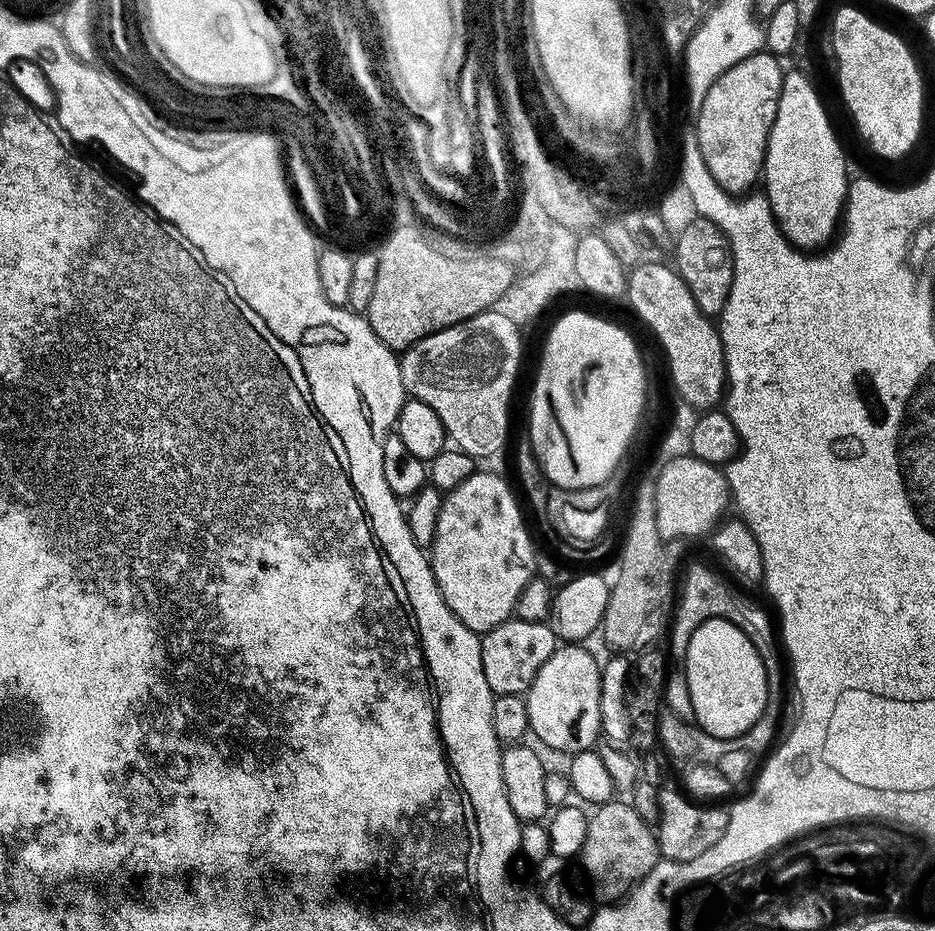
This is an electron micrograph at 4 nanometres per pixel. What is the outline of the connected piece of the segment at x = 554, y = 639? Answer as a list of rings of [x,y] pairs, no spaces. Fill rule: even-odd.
[[[509,618],[489,632],[483,633],[480,641],[482,650],[482,670],[486,674],[486,682],[490,682],[490,690],[496,696],[519,696],[527,693],[534,680],[534,674],[554,654],[558,647],[558,637],[551,623],[522,622]]]

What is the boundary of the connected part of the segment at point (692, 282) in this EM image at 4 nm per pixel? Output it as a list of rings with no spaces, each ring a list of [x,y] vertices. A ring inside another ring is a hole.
[[[697,216],[686,230],[674,237],[674,267],[677,274],[686,282],[690,294],[694,294],[694,302],[698,302],[698,310],[709,318],[719,317],[726,306],[726,298],[730,298],[730,286],[734,278],[734,262],[732,247],[724,231],[712,220]]]

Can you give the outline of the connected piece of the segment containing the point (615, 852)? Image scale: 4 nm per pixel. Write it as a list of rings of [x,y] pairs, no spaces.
[[[613,798],[599,805],[589,815],[578,862],[584,867],[589,882],[593,884],[592,892],[600,899],[601,905],[623,900],[647,878],[661,859],[660,844],[656,841],[653,825],[642,819],[631,803],[623,804],[619,798]]]

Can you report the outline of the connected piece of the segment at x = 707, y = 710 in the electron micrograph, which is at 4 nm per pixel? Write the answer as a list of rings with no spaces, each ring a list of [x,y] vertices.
[[[722,618],[702,622],[698,630],[694,630],[694,638],[690,638],[682,669],[688,679],[695,723],[711,734],[713,740],[732,740],[748,732],[750,726],[758,722],[768,701],[768,675],[758,650],[754,650],[750,638],[742,634],[736,624]]]

